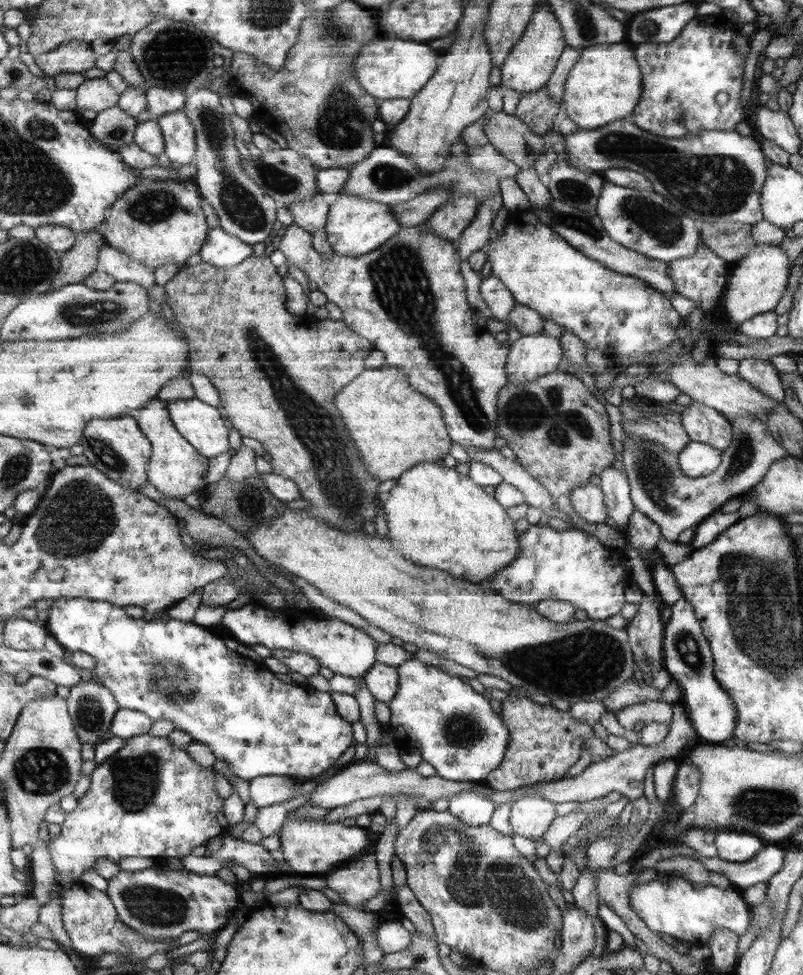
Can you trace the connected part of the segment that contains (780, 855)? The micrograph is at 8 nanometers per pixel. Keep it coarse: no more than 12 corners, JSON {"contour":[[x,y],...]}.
{"contour":[[765,844],[746,862],[700,862],[745,890],[770,881],[784,866],[778,844]]}

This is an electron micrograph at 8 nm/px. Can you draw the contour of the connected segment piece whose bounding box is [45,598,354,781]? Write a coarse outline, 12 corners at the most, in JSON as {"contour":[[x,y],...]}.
{"contour":[[54,599],[119,708],[234,774],[318,779],[350,748],[329,692],[180,619]]}

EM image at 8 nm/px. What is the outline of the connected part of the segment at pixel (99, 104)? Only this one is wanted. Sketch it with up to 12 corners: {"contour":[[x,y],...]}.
{"contour":[[106,77],[86,79],[76,92],[76,112],[116,106],[119,94]]}

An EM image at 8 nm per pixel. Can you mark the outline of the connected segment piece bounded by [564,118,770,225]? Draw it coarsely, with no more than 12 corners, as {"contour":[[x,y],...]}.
{"contour":[[623,118],[566,137],[587,172],[628,169],[702,222],[763,219],[763,146],[666,138]]}

